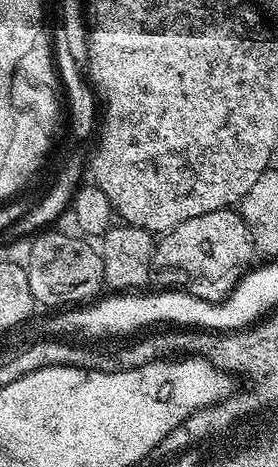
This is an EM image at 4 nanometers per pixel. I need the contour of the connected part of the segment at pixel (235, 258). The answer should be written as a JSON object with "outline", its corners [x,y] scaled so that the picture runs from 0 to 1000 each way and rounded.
{"outline":[[[838,445],[791,452],[748,452],[748,460],[705,460],[705,469],[676,469],[676,478],[647,478],[565,510],[543,546],[540,582],[550,600],[597,619],[633,619],[644,627],[705,632],[737,645],[795,645],[856,610],[874,585],[903,574],[921,544],[906,503],[878,478],[867,454]]]}

